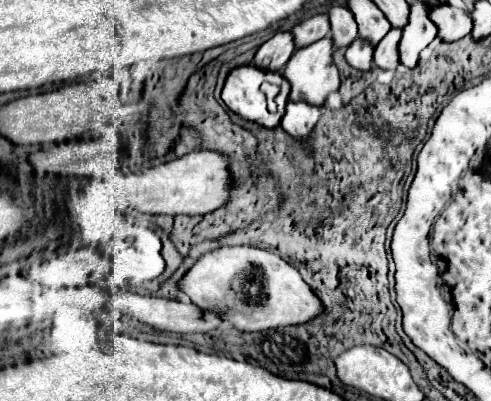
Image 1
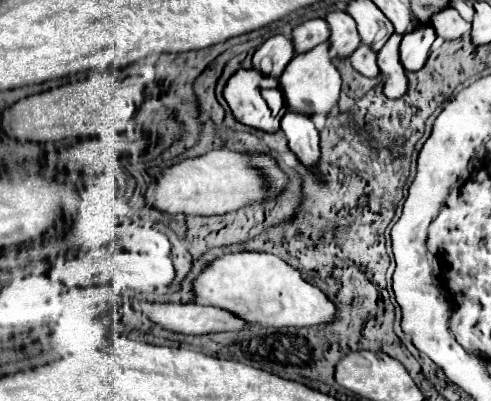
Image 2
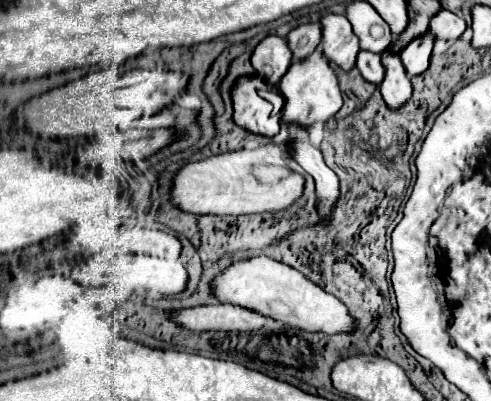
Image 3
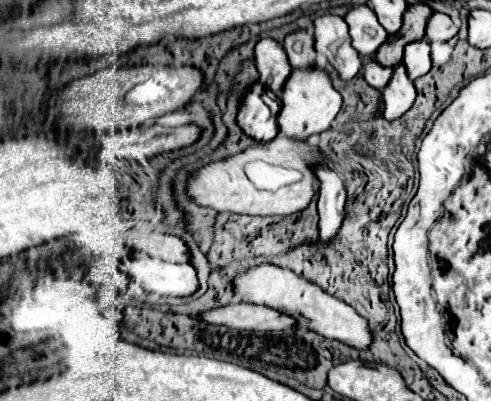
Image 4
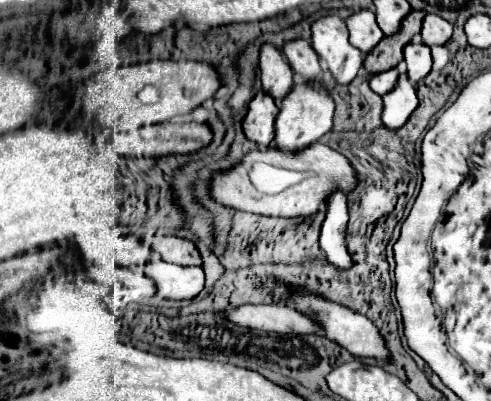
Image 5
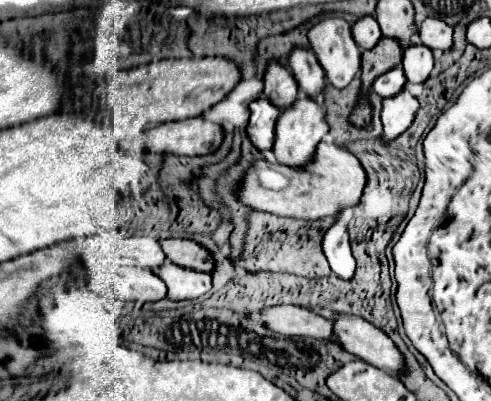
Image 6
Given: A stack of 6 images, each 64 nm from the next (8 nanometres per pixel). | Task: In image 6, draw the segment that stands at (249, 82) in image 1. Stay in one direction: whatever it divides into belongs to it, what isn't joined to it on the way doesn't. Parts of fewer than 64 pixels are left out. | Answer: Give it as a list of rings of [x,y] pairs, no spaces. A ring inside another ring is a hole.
[[[258,98],[250,104],[250,124],[248,124],[248,136],[252,144],[260,150],[272,150],[274,144],[274,126],[280,116],[280,110],[266,98]]]

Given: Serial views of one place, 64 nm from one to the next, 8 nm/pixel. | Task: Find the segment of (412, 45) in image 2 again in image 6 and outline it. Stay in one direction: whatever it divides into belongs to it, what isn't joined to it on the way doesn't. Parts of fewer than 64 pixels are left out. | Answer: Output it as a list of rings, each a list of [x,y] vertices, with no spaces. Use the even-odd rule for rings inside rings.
[[[418,44],[418,46],[412,46],[404,52],[404,58],[402,58],[402,64],[404,64],[404,72],[406,72],[406,78],[410,82],[426,82],[432,68],[434,68],[434,60],[432,60],[432,50]]]

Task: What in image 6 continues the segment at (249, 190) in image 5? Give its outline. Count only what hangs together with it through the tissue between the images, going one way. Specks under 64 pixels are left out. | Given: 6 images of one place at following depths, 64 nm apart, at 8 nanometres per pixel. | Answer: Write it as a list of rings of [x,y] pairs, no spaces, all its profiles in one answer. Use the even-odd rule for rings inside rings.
[[[320,142],[314,160],[300,170],[282,164],[270,164],[266,160],[254,162],[246,170],[240,200],[254,210],[270,212],[276,216],[320,220],[326,216],[332,218],[342,216],[346,210],[358,206],[364,194],[364,186],[366,186],[366,172],[360,160],[346,148]]]

